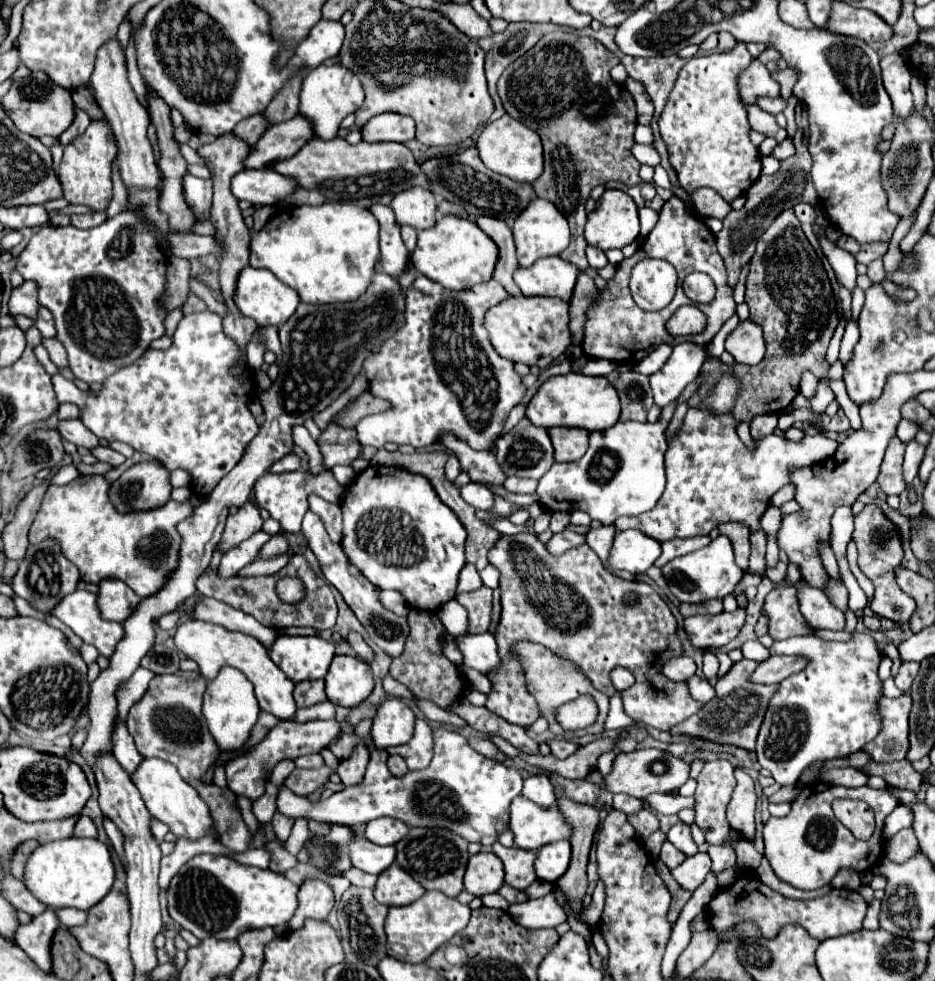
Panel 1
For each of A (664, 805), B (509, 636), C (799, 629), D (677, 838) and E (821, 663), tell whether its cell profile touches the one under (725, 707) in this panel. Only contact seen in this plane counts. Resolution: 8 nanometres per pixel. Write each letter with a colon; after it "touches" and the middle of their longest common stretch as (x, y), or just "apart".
A: apart
B: touches (688, 717)
C: apart
D: apart
E: touches (764, 715)

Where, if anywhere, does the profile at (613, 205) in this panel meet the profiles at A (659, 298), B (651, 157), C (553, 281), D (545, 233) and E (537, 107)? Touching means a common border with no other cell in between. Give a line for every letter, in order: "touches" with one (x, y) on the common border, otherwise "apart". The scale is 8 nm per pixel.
A: apart
B: apart
C: apart
D: apart
E: touches (584, 230)

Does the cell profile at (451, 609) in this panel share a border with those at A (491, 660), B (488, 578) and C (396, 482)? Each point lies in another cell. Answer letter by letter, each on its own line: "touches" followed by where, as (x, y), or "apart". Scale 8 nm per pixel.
A: touches (462, 634)
B: apart
C: touches (444, 603)

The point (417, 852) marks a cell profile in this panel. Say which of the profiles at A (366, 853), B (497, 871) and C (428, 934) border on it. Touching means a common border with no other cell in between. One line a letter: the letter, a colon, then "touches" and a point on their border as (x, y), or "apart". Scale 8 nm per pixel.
A: touches (395, 853)
B: touches (464, 872)
C: touches (442, 893)

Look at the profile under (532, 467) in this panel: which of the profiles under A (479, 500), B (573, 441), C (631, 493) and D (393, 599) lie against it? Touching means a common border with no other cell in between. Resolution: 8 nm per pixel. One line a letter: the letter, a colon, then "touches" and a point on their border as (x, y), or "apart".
A: apart
B: touches (552, 446)
C: touches (546, 471)
D: apart

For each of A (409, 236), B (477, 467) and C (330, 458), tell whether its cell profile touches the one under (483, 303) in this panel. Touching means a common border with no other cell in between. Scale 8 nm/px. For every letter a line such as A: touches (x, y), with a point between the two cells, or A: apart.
A: apart
B: touches (465, 443)
C: touches (357, 436)

